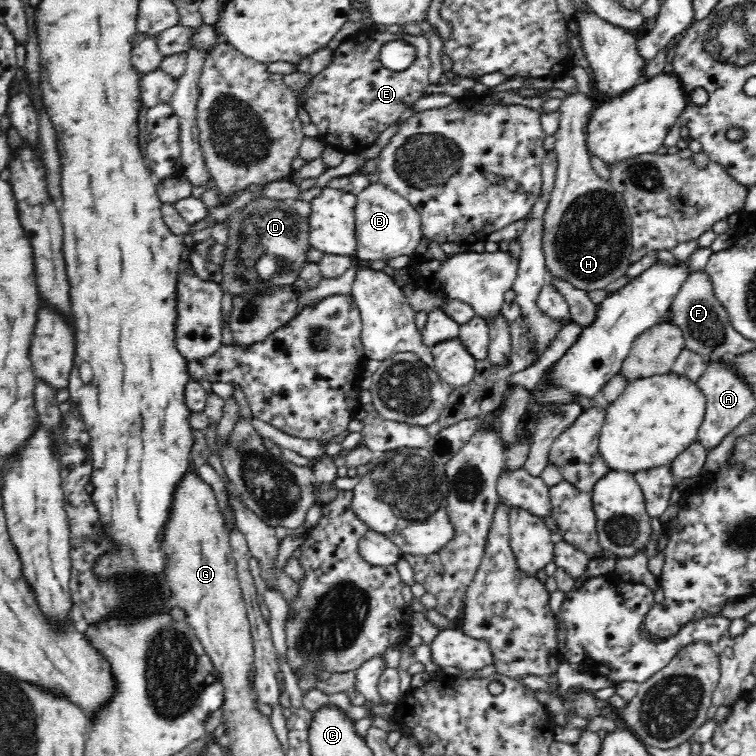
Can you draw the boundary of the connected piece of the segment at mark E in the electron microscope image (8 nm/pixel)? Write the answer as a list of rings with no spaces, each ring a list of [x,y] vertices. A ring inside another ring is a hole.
[[[364,28],[356,31],[353,36],[347,38],[344,48],[339,48],[333,51],[332,62],[328,66],[328,68],[318,73],[318,75],[314,77],[312,82],[310,82],[310,86],[308,86],[308,89],[306,91],[306,96],[308,97],[308,99],[306,100],[306,109],[308,111],[308,115],[310,115],[310,120],[312,121],[312,124],[314,124],[316,128],[318,128],[318,132],[320,133],[318,138],[322,142],[325,142],[328,146],[331,146],[332,148],[342,152],[354,154],[358,154],[364,150],[367,150],[369,147],[374,145],[374,142],[379,138],[380,133],[382,133],[387,128],[390,128],[392,124],[396,124],[396,121],[399,120],[404,111],[412,107],[420,98],[423,98],[425,90],[430,84],[429,74],[430,68],[432,68],[432,62],[430,62],[430,44],[428,43],[428,36],[427,34],[420,34],[420,36],[416,36],[410,33],[407,37],[402,36],[402,34],[396,34],[394,38],[392,38],[392,32],[379,32],[375,28]],[[394,38],[398,40],[408,41],[410,44],[414,45],[415,48],[414,62],[412,63],[412,66],[410,66],[410,68],[404,70],[403,72],[393,72],[387,69],[384,70],[382,68],[381,60],[379,59],[379,52],[382,46],[384,46],[384,44],[390,42]]]

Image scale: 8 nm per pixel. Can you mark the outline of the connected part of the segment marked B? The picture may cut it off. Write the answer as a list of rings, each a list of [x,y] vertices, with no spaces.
[[[381,182],[369,184],[355,198],[355,239],[354,258],[364,260],[388,260],[396,256],[408,256],[416,250],[422,240],[422,223],[420,214],[411,203],[390,190]]]

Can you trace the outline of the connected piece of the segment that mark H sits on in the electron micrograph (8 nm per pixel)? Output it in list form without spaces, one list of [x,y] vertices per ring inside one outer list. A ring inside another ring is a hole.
[[[580,92],[564,96],[558,108],[560,124],[554,134],[555,151],[558,152],[558,168],[556,168],[556,184],[550,194],[550,207],[545,213],[544,238],[542,238],[548,276],[564,277],[574,285],[574,288],[586,292],[602,290],[626,274],[630,266],[632,232],[632,219],[630,219],[622,195],[614,190],[608,180],[605,181],[599,177],[590,164],[590,156],[586,149],[586,128],[593,112],[592,108],[592,98]]]

